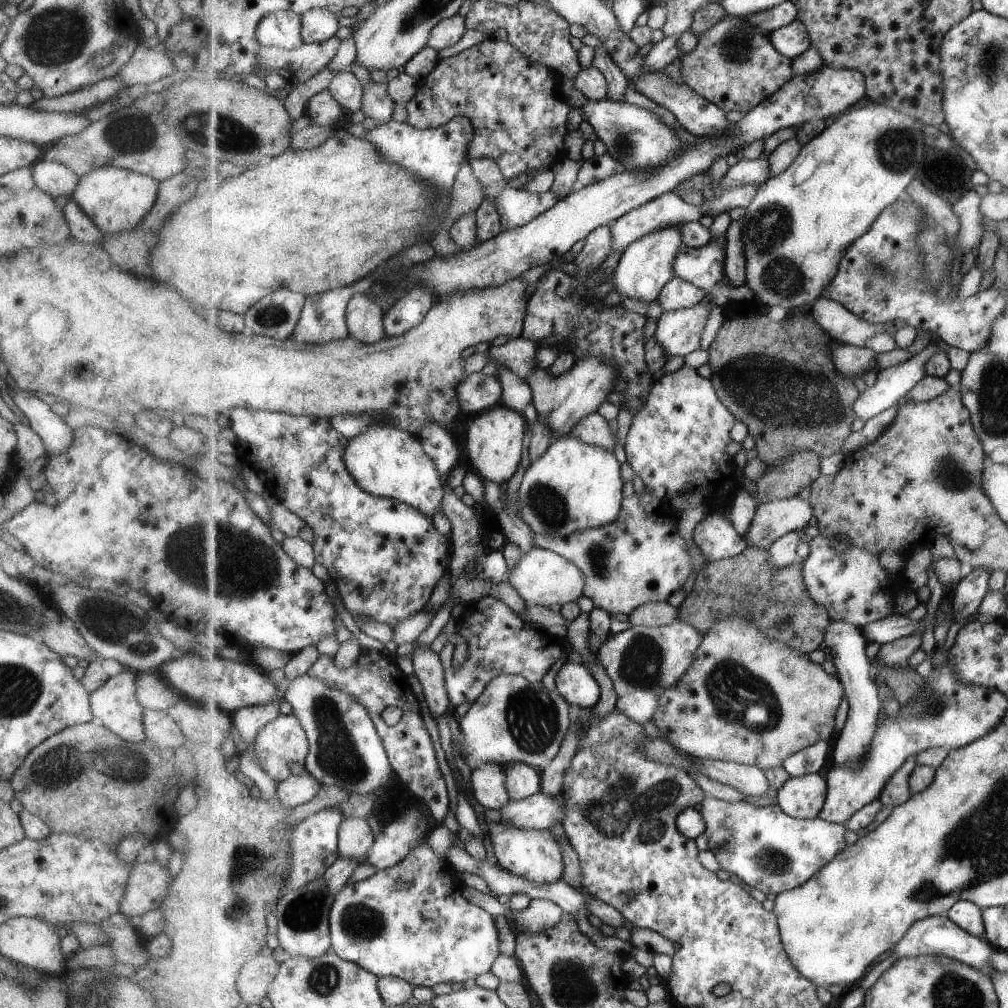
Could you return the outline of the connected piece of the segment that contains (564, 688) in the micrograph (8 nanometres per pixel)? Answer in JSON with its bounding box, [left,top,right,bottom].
[555,661,602,709]

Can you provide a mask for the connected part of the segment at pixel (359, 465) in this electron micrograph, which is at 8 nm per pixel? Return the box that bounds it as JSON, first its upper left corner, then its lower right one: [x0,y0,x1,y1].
[346,423,446,518]

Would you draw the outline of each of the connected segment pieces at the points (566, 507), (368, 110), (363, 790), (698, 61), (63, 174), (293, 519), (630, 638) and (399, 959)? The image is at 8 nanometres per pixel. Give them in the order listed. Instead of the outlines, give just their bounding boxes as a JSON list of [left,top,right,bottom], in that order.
[[519,434,623,537],[361,77,395,126],[285,673,399,794],[680,14,795,113],[29,160,78,199],[269,501,314,544],[597,618,704,724],[330,839,499,988]]

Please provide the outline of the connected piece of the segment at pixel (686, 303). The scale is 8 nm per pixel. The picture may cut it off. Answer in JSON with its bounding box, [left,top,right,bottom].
[657,276,706,312]

